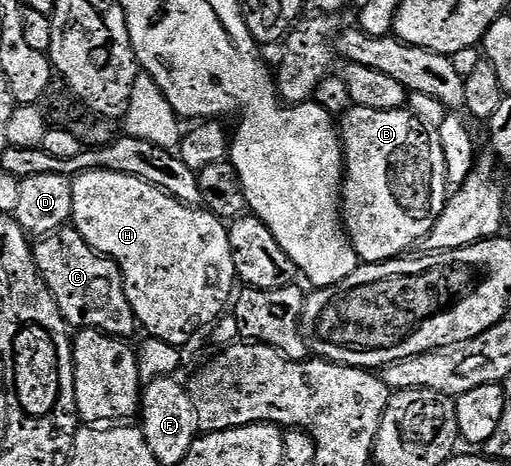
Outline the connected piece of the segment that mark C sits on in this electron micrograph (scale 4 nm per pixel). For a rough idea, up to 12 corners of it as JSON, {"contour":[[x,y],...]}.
{"contour":[[76,228],[32,247],[74,329],[138,331],[120,266]]}

